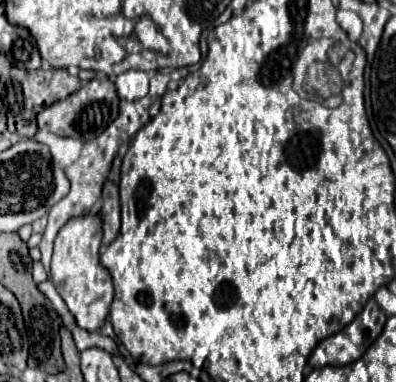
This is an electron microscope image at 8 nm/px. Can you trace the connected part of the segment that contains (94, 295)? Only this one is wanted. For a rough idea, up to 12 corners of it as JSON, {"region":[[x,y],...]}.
{"region":[[100,213],[72,217],[52,283],[76,323],[98,331],[114,299],[100,265]]}

